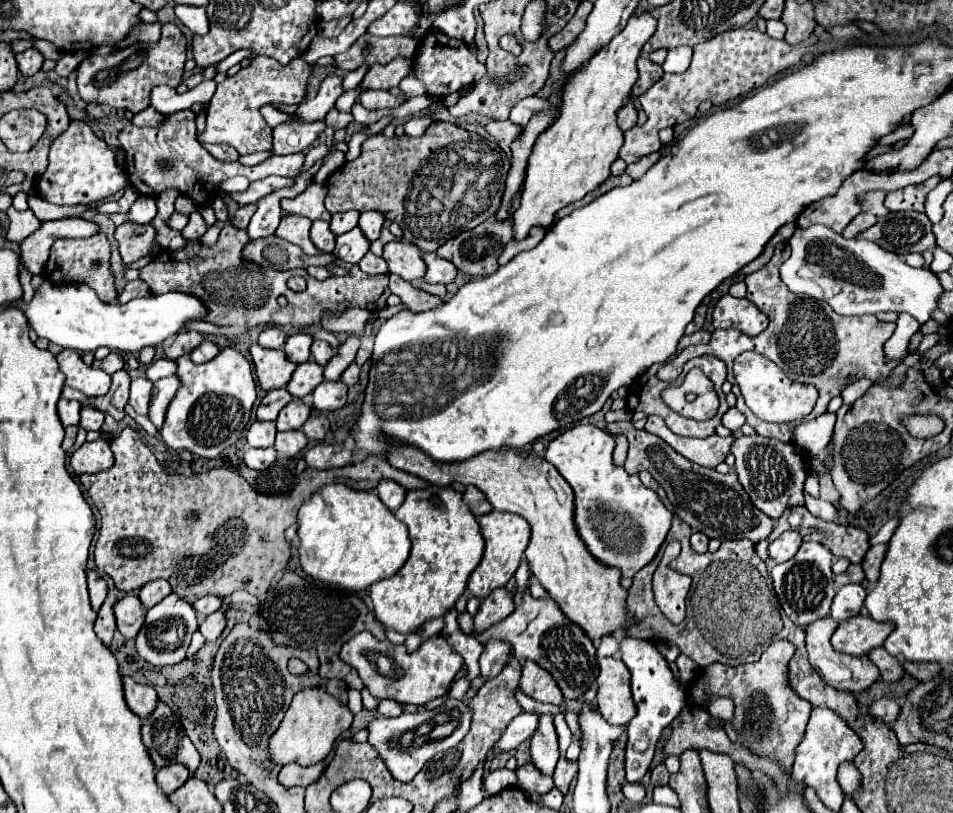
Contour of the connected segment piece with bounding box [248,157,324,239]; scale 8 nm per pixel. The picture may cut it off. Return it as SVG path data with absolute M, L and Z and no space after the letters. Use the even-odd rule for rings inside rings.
M324 157L316 161L316 165L312 167L312 173L302 173L298 179L296 179L296 185L290 185L288 189L278 189L276 193L268 195L268 197L262 197L258 203L256 203L256 213L252 215L252 221L248 225L248 233L252 239L258 239L258 237L266 237L266 235L272 235L276 231L276 227L280 225L280 219L282 219L282 209L280 209L280 201L282 199L288 199L288 197L296 197L300 195L300 191L304 191L310 183L310 179L314 177L314 173L324 165Z

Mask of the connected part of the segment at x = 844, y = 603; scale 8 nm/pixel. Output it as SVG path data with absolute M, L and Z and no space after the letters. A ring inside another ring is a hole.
M860 583L856 585L844 585L842 589L838 589L838 593L834 595L834 601L832 601L832 619L834 621L846 621L850 617L856 617L862 609L862 603L864 603L864 597L866 597L866 591Z

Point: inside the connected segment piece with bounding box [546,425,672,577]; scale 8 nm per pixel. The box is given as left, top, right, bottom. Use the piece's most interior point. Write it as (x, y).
(624, 524)

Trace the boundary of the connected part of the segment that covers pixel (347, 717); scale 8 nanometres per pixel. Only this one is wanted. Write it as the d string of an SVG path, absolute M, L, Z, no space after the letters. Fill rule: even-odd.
M324 687L304 689L294 695L278 731L272 735L268 751L270 757L282 765L298 763L298 765L312 765L324 761L332 751L336 741L344 731L352 725L352 713L346 705L336 701L332 695L324 691Z

